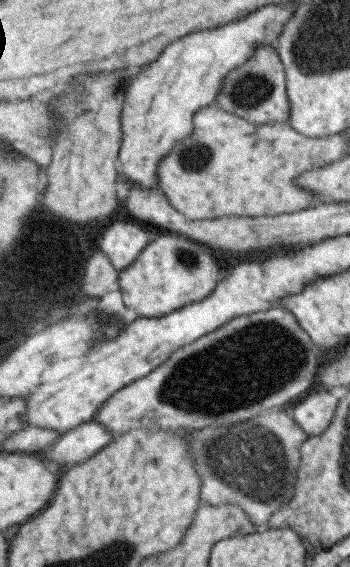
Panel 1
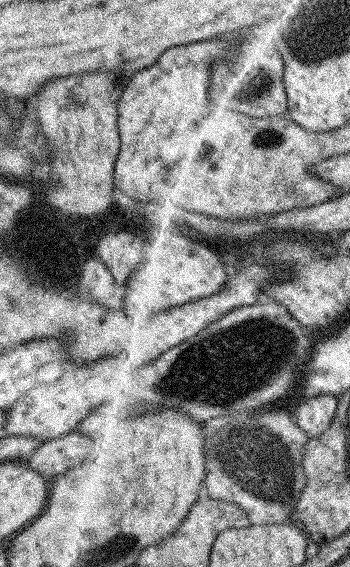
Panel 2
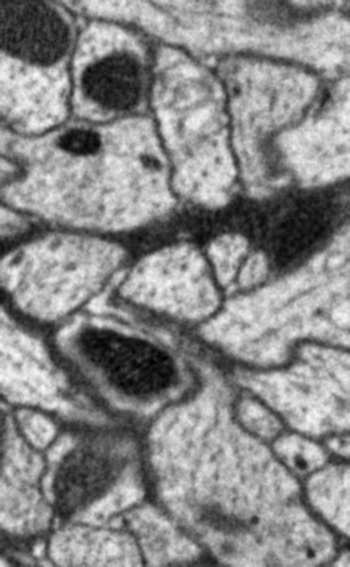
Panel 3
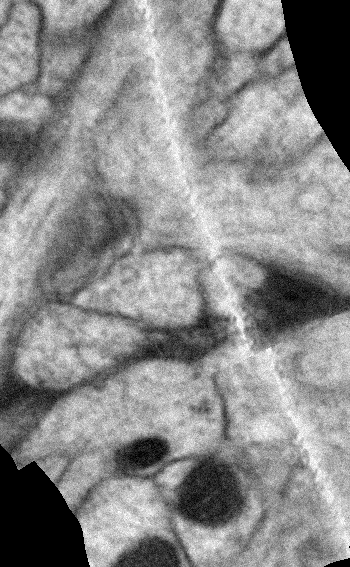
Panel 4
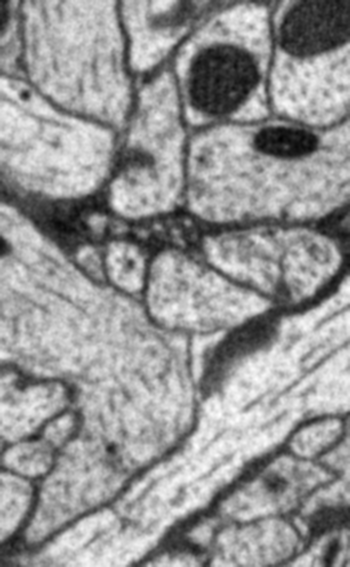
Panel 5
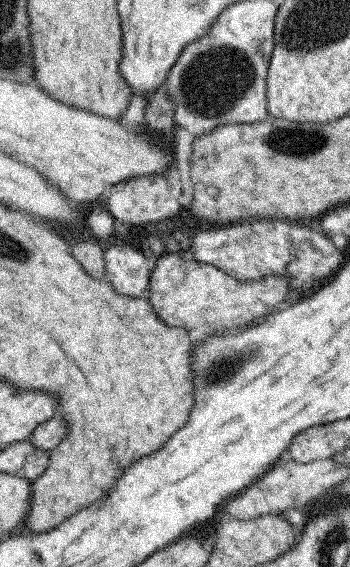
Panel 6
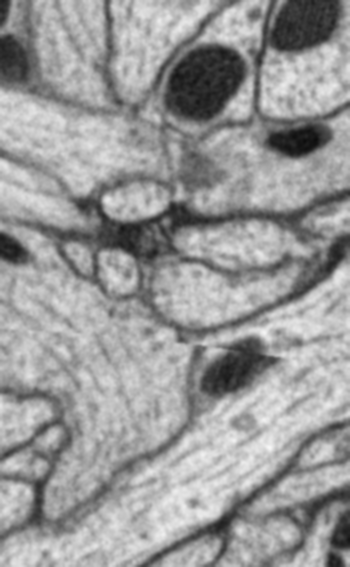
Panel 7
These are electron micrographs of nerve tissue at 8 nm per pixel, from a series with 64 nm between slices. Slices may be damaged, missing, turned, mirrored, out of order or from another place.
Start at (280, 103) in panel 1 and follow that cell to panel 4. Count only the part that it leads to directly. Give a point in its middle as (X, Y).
(211, 505)

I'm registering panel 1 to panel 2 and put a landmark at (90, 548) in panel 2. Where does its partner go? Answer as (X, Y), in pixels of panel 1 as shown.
(90, 554)

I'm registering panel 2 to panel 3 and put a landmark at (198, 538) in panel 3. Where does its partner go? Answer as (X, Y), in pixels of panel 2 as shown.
(153, 533)

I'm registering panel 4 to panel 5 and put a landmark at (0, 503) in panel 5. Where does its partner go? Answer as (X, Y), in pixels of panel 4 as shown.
(249, 15)

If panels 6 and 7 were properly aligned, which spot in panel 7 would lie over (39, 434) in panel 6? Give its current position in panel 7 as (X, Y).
(48, 435)

